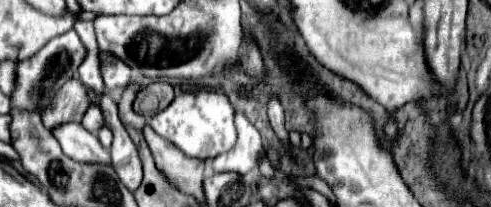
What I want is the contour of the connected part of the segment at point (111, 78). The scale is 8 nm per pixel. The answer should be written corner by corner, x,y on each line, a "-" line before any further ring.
106,58
102,62
102,78
106,88
124,88
130,82
130,66
118,58

